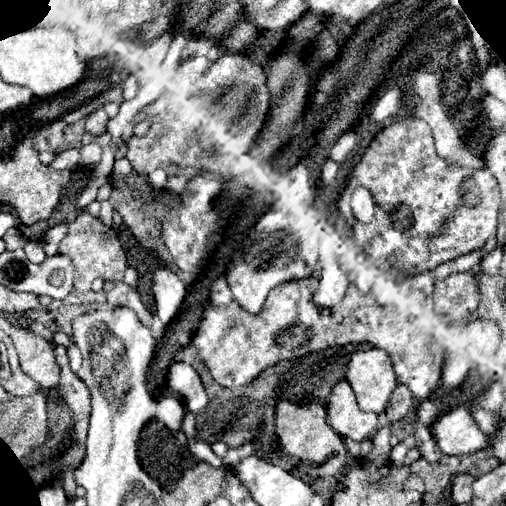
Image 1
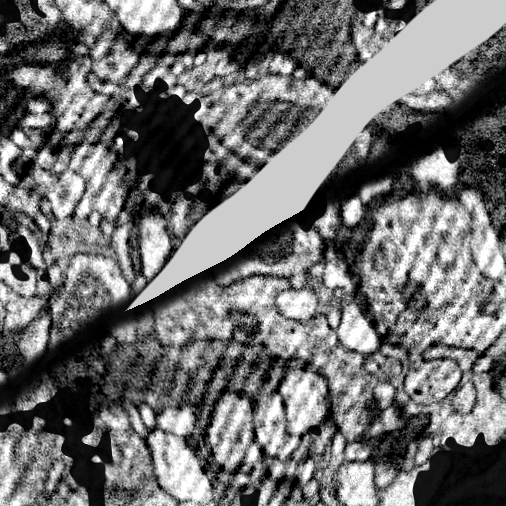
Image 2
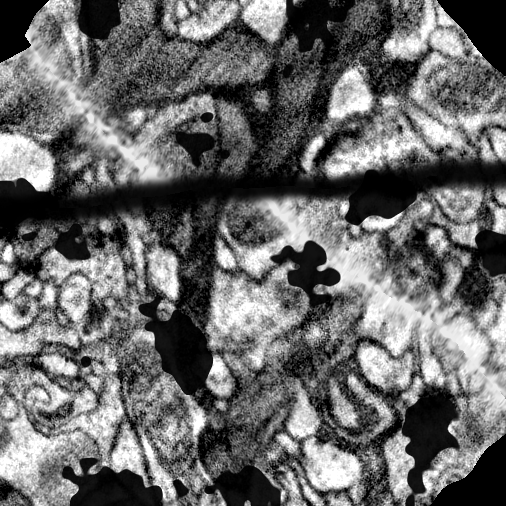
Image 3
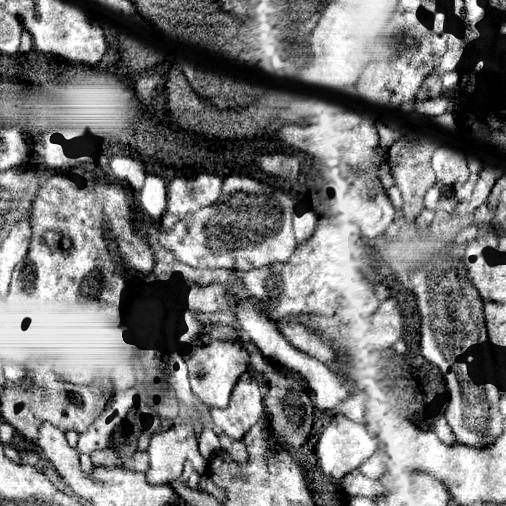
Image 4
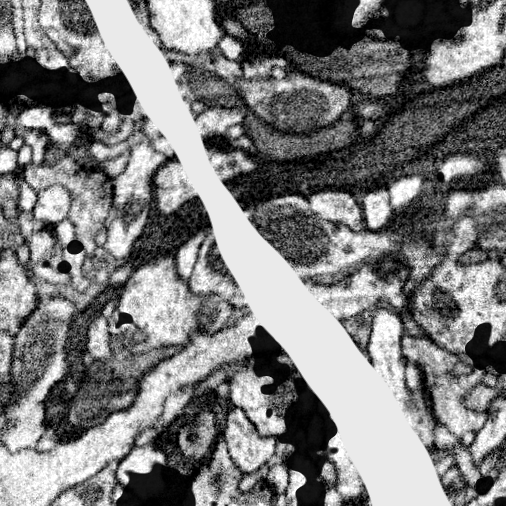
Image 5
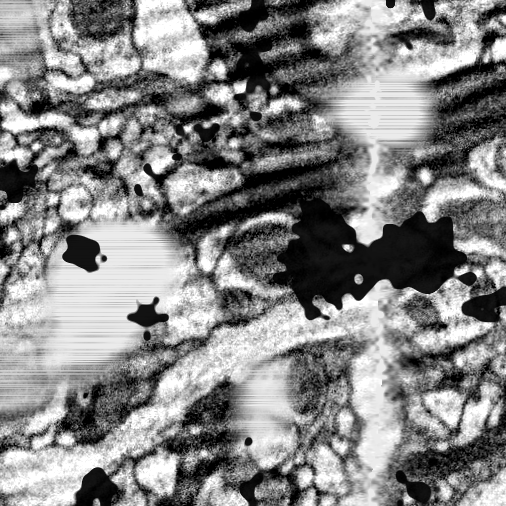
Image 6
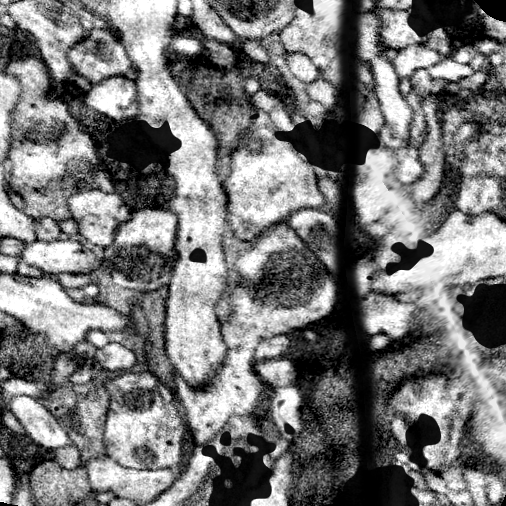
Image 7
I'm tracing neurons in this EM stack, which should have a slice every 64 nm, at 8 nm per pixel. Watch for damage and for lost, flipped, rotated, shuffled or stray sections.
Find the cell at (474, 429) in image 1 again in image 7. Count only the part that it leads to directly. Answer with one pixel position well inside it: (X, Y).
(60, 256)

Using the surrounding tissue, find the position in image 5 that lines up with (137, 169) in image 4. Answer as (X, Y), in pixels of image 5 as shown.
(392, 189)

